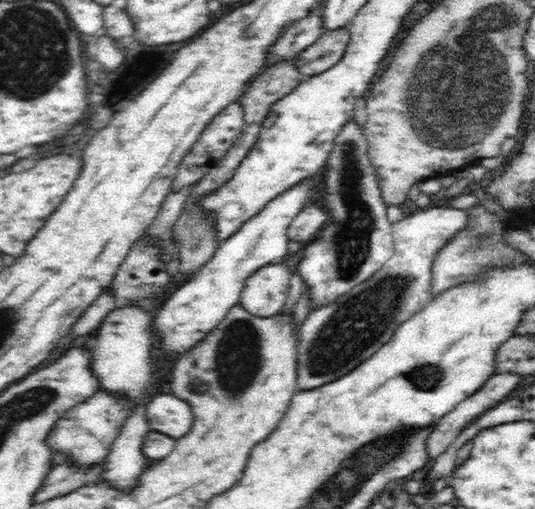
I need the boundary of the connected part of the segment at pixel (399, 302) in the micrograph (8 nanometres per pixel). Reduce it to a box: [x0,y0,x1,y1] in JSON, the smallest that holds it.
[297,208,469,391]

